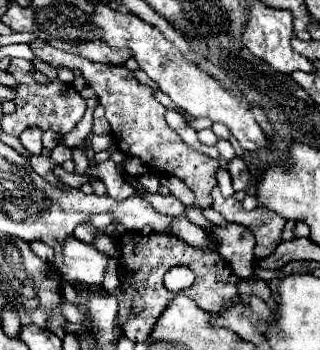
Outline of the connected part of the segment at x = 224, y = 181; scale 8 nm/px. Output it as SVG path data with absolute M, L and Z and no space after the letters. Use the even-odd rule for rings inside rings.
M219 169L219 173L217 173L217 185L219 185L219 189L221 189L221 193L225 197L229 197L229 195L235 193L233 187L231 187L231 177L229 177L227 169Z

